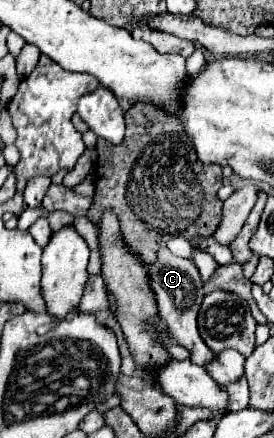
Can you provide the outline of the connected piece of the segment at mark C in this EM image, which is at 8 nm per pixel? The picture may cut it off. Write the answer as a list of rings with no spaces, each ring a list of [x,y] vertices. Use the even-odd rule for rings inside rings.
[[[165,246],[157,252],[155,262],[147,266],[147,274],[149,274],[151,292],[155,294],[155,300],[157,300],[159,316],[167,324],[173,340],[177,340],[181,346],[191,350],[191,362],[193,364],[205,366],[213,358],[213,352],[209,350],[209,346],[201,340],[201,336],[197,332],[197,310],[199,310],[201,300],[205,296],[203,294],[203,280],[199,276],[197,266],[191,260],[173,256],[169,252],[169,248]]]

